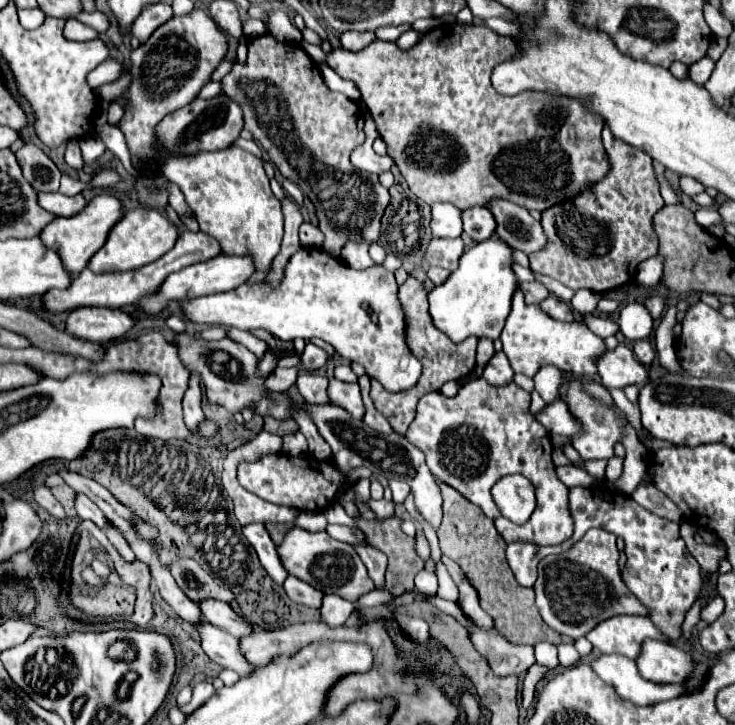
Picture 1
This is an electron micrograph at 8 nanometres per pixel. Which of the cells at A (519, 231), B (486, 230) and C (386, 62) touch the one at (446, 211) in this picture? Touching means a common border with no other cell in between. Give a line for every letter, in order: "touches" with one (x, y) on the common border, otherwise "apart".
A: apart
B: touches (462, 222)
C: touches (448, 202)

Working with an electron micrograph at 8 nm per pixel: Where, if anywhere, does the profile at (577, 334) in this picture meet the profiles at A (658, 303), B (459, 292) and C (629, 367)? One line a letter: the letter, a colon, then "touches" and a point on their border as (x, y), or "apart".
A: apart
B: touches (509, 311)
C: touches (598, 371)

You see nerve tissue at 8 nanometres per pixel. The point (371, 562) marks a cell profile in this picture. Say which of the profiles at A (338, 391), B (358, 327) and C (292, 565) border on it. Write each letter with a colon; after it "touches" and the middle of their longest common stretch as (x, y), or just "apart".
A: apart
B: apart
C: touches (365, 566)

